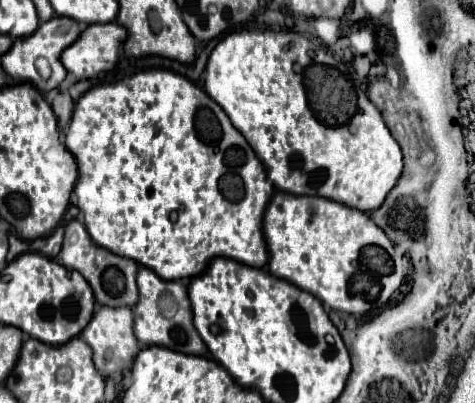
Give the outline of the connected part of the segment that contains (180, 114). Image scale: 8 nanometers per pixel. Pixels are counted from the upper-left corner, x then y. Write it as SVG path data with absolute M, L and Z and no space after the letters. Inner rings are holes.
M150 68L144 72L136 72L134 76L126 76L114 84L102 84L102 86L90 88L88 92L84 92L80 96L80 100L74 106L66 140L68 140L68 150L74 154L74 158L78 162L78 180L74 186L74 194L78 198L76 204L84 214L84 224L86 224L92 240L98 246L108 248L110 252L116 252L118 256L126 256L126 258L132 258L132 260L144 264L146 268L154 270L164 280L198 276L198 272L202 272L206 268L206 264L218 256L238 260L246 266L264 268L266 244L262 240L260 224L262 224L266 204L274 192L274 186L266 178L266 170L260 164L260 160L256 158L254 150L248 146L244 136L230 124L230 118L226 116L226 112L202 88L198 88L186 76L180 76L172 70Z

